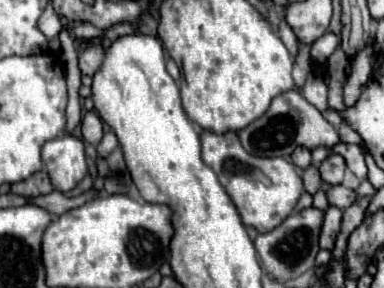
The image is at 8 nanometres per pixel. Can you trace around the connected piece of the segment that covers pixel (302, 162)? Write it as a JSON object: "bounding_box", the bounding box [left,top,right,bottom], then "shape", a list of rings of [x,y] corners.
{"bounding_box":[290,147,310,169],"shape":[[[298,147],[298,149],[292,153],[290,161],[292,161],[298,169],[306,169],[306,167],[310,165],[310,151],[308,151],[306,147]]]}

